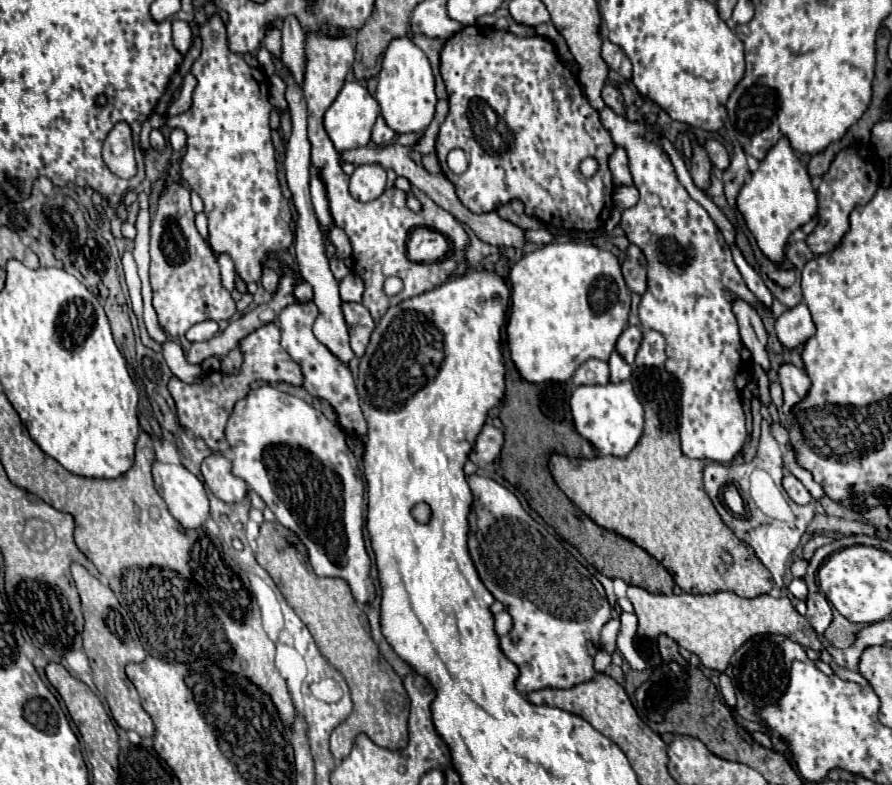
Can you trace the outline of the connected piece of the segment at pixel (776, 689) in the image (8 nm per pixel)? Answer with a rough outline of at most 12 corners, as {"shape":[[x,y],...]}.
{"shape":[[763,634],[737,652],[733,682],[757,710],[777,704],[805,650]]}

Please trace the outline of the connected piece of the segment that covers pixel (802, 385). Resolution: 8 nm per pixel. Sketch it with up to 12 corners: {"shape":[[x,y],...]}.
{"shape":[[791,364],[779,368],[783,412],[809,392],[811,382]]}

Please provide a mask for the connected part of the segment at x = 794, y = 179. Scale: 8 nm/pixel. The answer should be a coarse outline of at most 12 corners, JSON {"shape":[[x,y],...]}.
{"shape":[[781,138],[737,196],[763,254],[817,212],[805,164]]}

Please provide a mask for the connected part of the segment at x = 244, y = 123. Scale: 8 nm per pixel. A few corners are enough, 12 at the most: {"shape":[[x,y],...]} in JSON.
{"shape":[[199,24],[181,176],[259,282],[293,242],[267,76]]}

